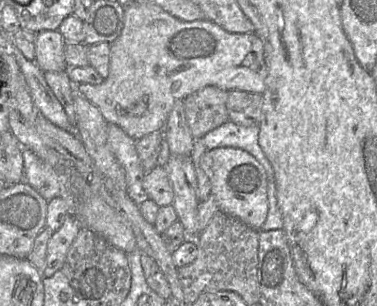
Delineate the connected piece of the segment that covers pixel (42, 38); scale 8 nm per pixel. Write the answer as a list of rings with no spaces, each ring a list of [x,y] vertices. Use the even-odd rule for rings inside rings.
[[[58,30],[36,34],[34,63],[43,71],[66,71],[65,40]]]

